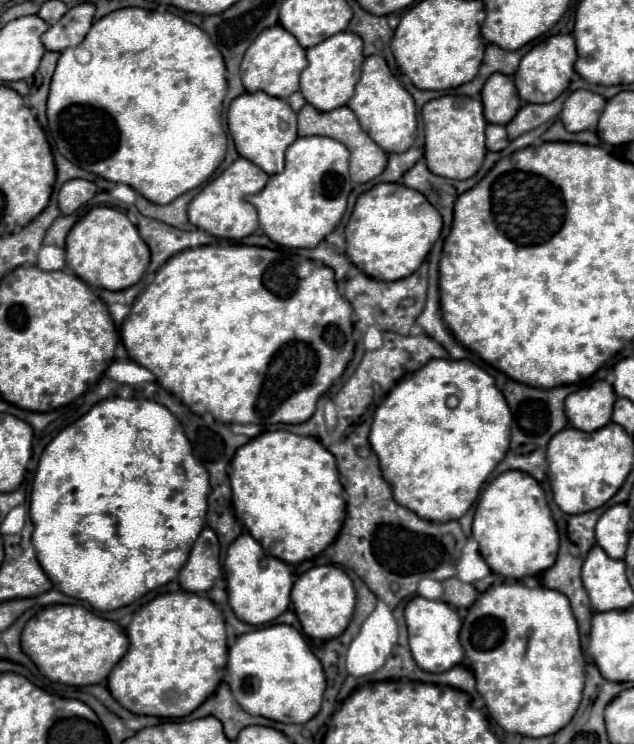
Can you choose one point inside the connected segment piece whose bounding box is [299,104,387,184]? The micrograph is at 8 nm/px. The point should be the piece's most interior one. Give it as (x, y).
(367, 160)

